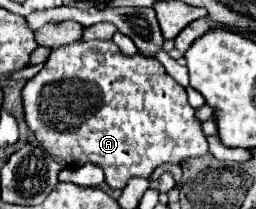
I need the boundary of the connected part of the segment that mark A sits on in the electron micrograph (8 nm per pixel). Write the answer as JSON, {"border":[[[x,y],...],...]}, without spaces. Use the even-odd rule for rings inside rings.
{"border":[[[77,41],[53,49],[45,67],[27,81],[23,107],[29,129],[49,155],[71,165],[99,165],[105,171],[107,185],[113,189],[123,189],[131,177],[149,177],[163,163],[181,163],[189,157],[203,157],[209,151],[201,121],[195,119],[195,109],[187,103],[185,87],[171,79],[157,59],[127,57],[113,41]]]}

